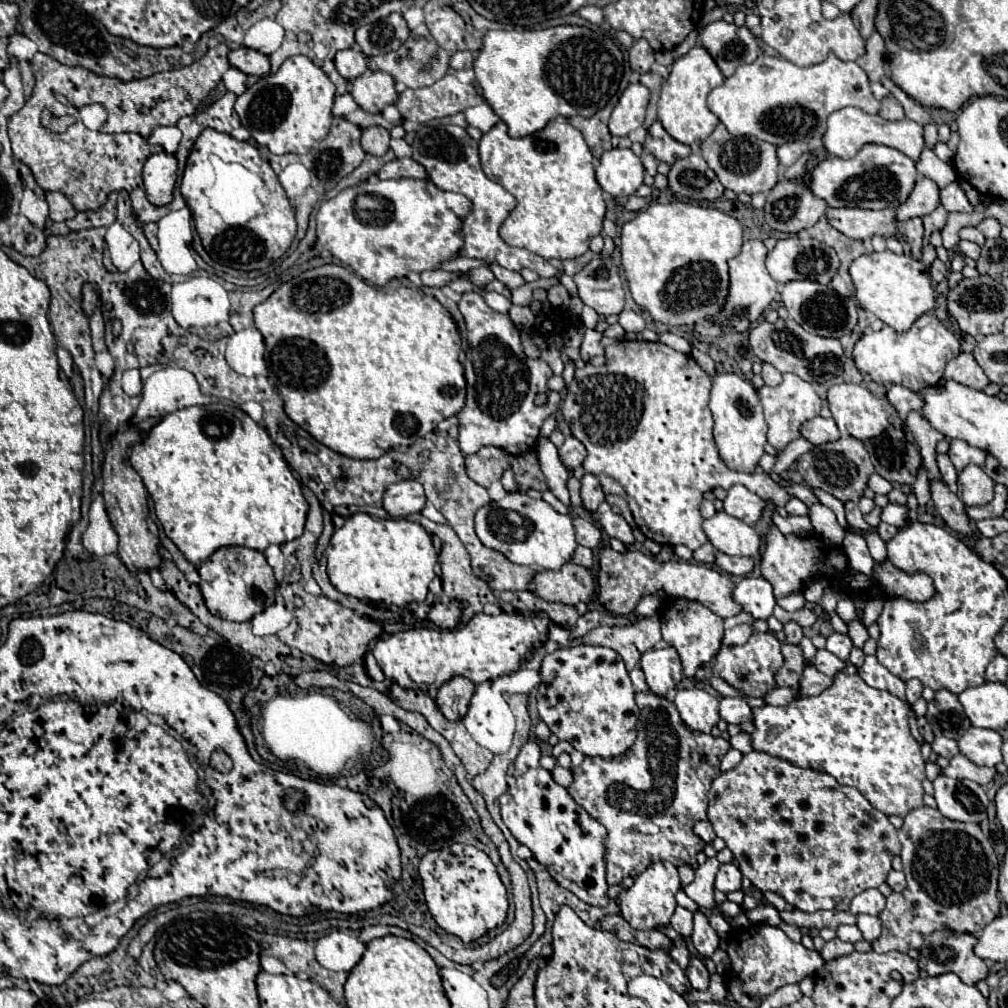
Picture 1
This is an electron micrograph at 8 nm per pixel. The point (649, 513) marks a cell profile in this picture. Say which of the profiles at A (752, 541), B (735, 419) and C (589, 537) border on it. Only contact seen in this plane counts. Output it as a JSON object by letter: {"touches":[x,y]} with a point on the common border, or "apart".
{"A":{"touches":[703,530]},"B":{"touches":[713,437]},"C":"apart"}

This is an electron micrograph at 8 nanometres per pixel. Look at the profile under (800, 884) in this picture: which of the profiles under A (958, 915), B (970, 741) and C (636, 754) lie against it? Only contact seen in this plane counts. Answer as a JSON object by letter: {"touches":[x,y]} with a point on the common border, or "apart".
{"A":{"touches":[899,841]},"B":"apart","C":{"touches":[707,797]}}

